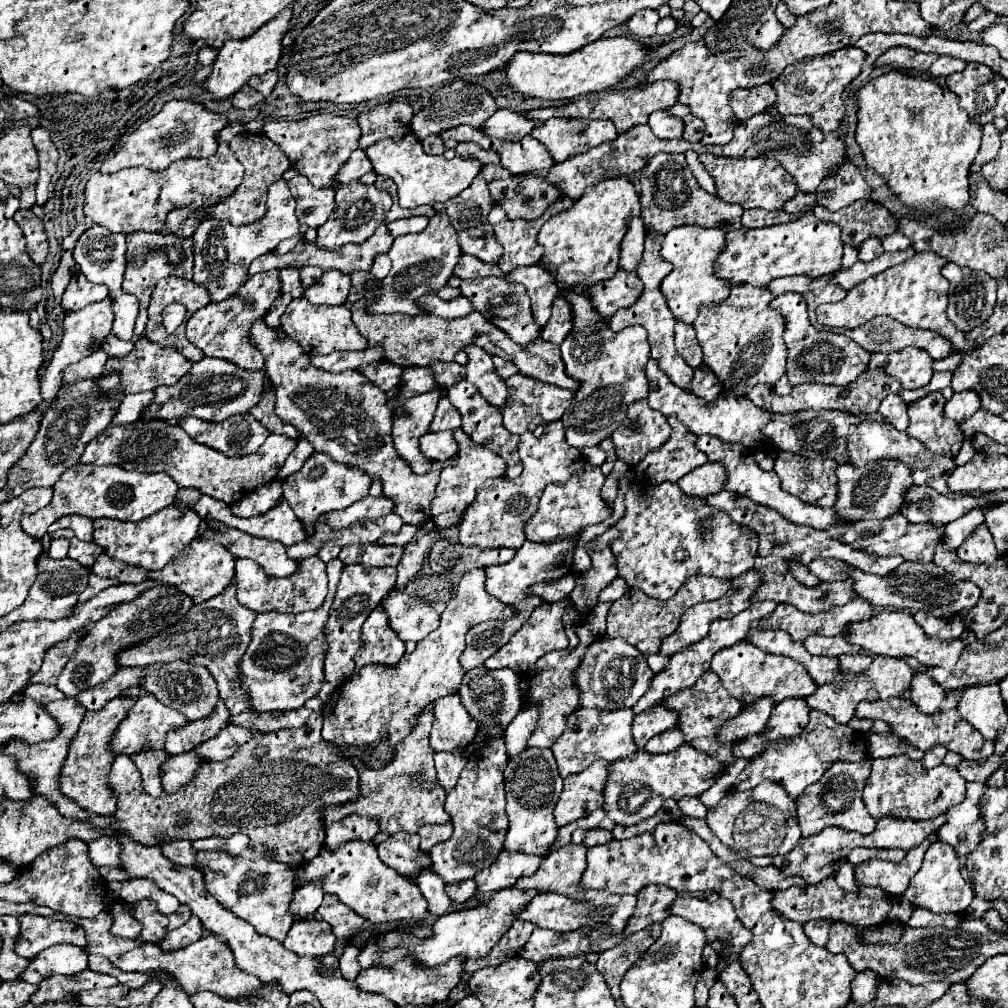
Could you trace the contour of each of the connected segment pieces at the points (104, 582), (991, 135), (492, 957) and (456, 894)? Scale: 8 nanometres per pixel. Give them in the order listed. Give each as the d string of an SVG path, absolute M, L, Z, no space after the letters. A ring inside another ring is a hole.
M89 575L89 585L87 585L87 593L89 595L97 595L99 591L113 587L113 585L121 585L119 579L105 579L105 577L97 577L97 575Z
M993 123L983 125L983 143L975 157L975 165L983 165L991 161L999 153L999 147L1001 147L1001 141L999 141L999 131L995 129L995 125Z
M515 921L511 925L511 929L491 949L491 953L487 957L483 957L479 963L465 963L465 971L467 973L475 973L477 969L483 969L483 967L495 967L495 965L503 963L503 959L509 959L509 957L517 955L519 947L523 947L523 943L527 943L527 939L533 933L533 929L535 929L533 923Z
M467 879L463 883L455 883L455 885L447 885L447 895L455 901L455 903L465 903L469 901L477 891L477 885L473 879Z

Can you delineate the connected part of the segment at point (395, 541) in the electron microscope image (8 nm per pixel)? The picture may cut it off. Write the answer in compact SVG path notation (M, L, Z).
M405 523L397 533L387 533L377 543L379 545L401 545L401 547L405 547L417 533L419 533L419 527L411 527Z

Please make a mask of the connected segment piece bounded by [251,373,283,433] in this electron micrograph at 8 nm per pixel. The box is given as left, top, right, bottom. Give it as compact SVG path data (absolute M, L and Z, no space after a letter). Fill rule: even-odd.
M265 373L265 379L263 379L263 397L261 401L251 409L251 413L255 415L255 419L259 419L271 433L279 433L283 421L275 415L275 387L273 383L269 381L269 375Z

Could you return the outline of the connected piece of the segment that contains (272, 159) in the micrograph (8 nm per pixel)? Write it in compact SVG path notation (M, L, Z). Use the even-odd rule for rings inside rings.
M241 133L231 141L231 147L235 147L235 151L239 151L239 157L245 157L245 161L243 161L245 179L237 187L237 191L231 195L231 199L225 199L225 203L217 203L215 207L211 207L211 211L205 217L217 217L217 219L229 221L233 225L249 225L253 221L259 221L267 213L267 207L265 207L267 187L271 183L279 181L281 175L291 167L291 163L287 159L287 155L277 147L277 143L267 139L263 133Z

